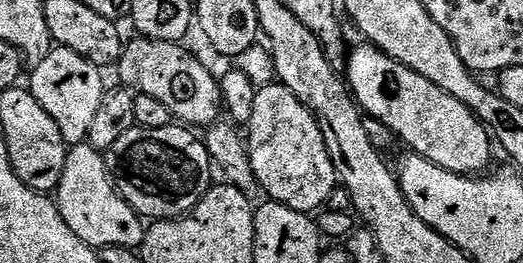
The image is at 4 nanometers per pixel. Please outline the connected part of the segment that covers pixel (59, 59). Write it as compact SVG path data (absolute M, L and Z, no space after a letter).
M55 47L32 69L35 70L31 73L29 88L37 103L41 103L41 107L49 111L53 123L57 123L57 128L67 140L68 146L84 144L105 92L103 77L99 74L102 73L100 66L89 63L89 59L81 59L77 51Z

